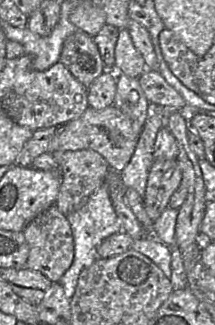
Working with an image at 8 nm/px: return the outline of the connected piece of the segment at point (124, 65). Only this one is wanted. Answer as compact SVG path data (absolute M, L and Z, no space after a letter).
M121 29L119 32L114 67L108 69L133 78L138 78L148 69L145 59L135 48L127 29Z

